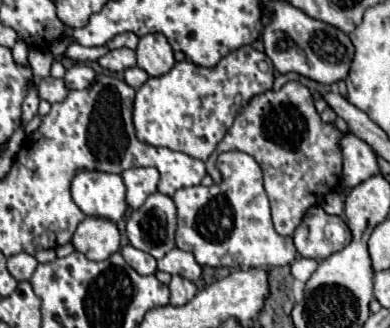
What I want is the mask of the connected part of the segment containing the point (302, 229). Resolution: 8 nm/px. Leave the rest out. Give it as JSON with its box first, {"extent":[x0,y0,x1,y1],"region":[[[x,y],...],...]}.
{"extent":[293,206,351,260],"region":[[[313,206],[307,210],[309,216],[303,218],[303,222],[299,224],[299,228],[295,230],[293,234],[293,242],[295,242],[295,248],[301,256],[305,258],[315,258],[315,260],[323,260],[327,256],[331,256],[333,252],[341,250],[349,240],[351,240],[351,234],[349,230],[345,228],[347,236],[345,236],[345,242],[343,244],[333,244],[327,240],[325,236],[325,226],[327,224],[339,224],[339,226],[347,226],[339,216],[329,216],[325,214],[323,208],[319,206]]]}

